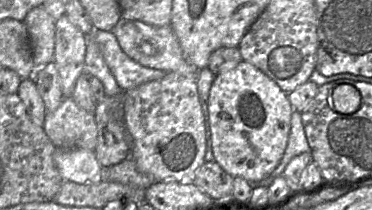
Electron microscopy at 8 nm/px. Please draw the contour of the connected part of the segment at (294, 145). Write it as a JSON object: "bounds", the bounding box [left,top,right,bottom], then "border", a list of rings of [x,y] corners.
{"bounds":[249,110,310,189],"border":[[[294,110],[291,115],[287,145],[281,160],[269,176],[260,181],[249,182],[250,187],[252,189],[260,186],[268,187],[277,176],[283,173],[286,165],[293,157],[305,152],[310,152],[310,147],[306,139],[301,113]]]}

